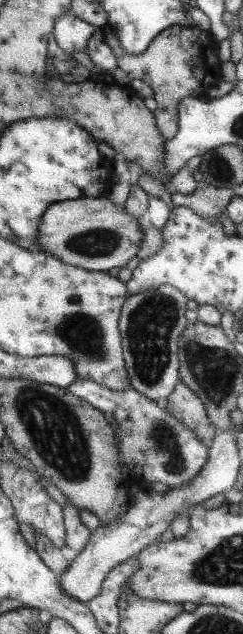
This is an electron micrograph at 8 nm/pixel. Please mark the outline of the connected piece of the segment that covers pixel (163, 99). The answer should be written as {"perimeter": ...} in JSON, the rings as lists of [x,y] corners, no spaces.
{"perimeter":[[[108,24],[102,25],[103,40],[114,53],[116,66],[128,79],[137,79],[152,89],[152,98],[156,101],[156,109],[152,112],[154,122],[164,140],[172,138],[177,131],[177,110],[182,98],[204,96],[207,89],[219,82],[219,66],[217,60],[217,44],[210,40],[207,32],[196,26],[170,25],[162,33],[154,36],[142,54],[128,54],[122,50],[116,40],[114,30]]]}

